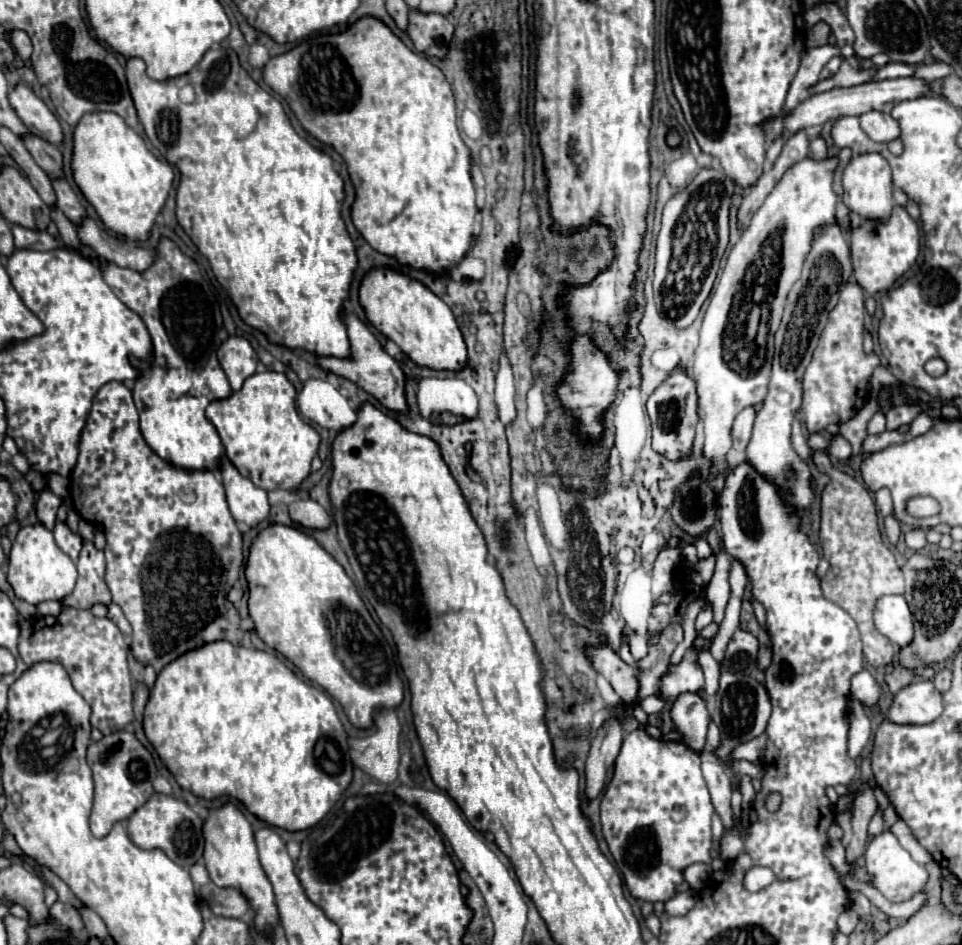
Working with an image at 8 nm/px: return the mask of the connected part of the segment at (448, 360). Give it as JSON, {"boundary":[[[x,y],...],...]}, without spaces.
{"boundary":[[[386,268],[370,270],[360,286],[360,304],[374,328],[378,328],[388,340],[396,342],[418,366],[452,372],[460,372],[468,366],[466,342],[452,310],[422,282]]]}

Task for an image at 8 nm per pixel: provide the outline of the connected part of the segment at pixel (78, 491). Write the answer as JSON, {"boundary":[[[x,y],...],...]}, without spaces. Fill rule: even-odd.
{"boundary":[[[108,382],[104,384],[92,402],[92,408],[88,412],[88,420],[86,420],[86,428],[82,430],[80,436],[80,454],[78,454],[78,462],[70,474],[70,496],[72,496],[72,504],[74,510],[90,524],[94,526],[102,526],[104,534],[106,534],[106,542],[108,548],[104,548],[106,554],[106,584],[110,588],[112,594],[112,602],[116,602],[128,622],[132,624],[132,654],[138,662],[142,662],[144,666],[152,666],[156,672],[160,672],[162,668],[166,668],[166,664],[178,660],[178,656],[196,650],[200,646],[206,646],[210,642],[218,642],[218,640],[228,640],[234,646],[244,646],[244,638],[246,632],[240,626],[240,614],[234,608],[234,604],[228,600],[228,592],[234,586],[234,582],[240,576],[240,570],[244,568],[244,552],[242,552],[242,534],[238,530],[236,520],[232,518],[228,504],[226,504],[226,494],[222,488],[222,482],[218,480],[216,472],[206,470],[206,472],[186,472],[186,470],[176,470],[174,466],[170,466],[166,460],[158,458],[154,452],[150,452],[148,444],[144,442],[140,428],[138,428],[138,410],[134,406],[132,400],[132,390],[122,384],[122,382]]]}

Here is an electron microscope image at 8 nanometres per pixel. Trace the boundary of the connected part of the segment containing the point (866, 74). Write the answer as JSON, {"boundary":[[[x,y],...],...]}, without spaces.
{"boundary":[[[842,58],[842,64],[840,64],[840,70],[826,78],[826,80],[820,80],[816,86],[812,86],[808,90],[808,94],[816,94],[816,92],[826,92],[826,90],[832,90],[832,88],[848,88],[848,86],[858,86],[862,82],[868,82],[876,76],[876,68],[868,68],[868,70],[856,70],[848,64],[848,60]]]}

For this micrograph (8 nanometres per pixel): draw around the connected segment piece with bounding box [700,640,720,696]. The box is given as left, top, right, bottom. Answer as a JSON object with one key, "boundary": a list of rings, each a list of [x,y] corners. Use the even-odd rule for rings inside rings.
{"boundary":[[[706,640],[704,652],[700,654],[700,666],[704,668],[704,676],[706,676],[706,684],[702,688],[702,692],[706,696],[712,696],[718,690],[718,680],[720,680],[720,670],[718,670],[718,662],[712,658],[712,654],[708,652],[710,640]]]}

